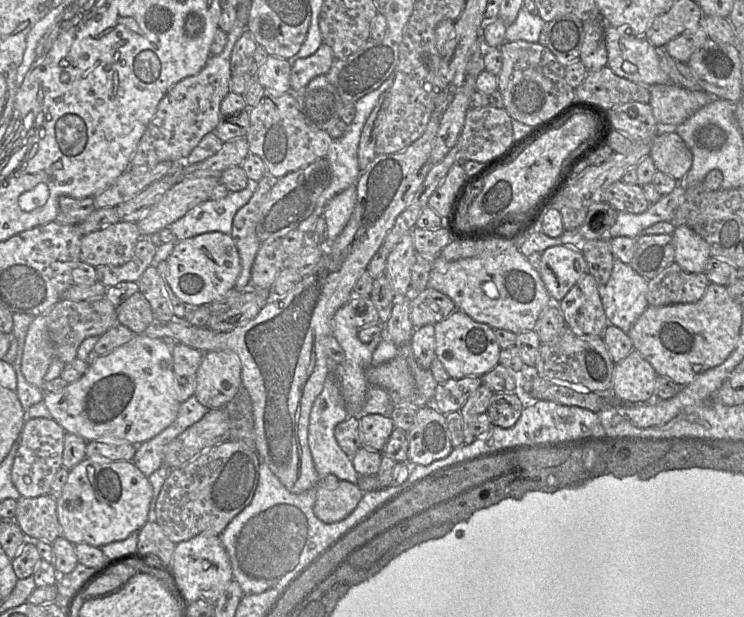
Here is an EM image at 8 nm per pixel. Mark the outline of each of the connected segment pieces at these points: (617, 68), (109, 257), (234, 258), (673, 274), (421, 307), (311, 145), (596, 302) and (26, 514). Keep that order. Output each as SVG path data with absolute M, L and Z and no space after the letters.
M605 23L605 42L608 52L607 66L617 76L647 87L672 83L660 67L663 50L655 48L644 36L635 36L626 29L613 27Z
M119 221L81 239L81 261L94 266L121 266L129 262L143 237L137 223Z
M206 232L176 241L167 259L168 283L178 298L189 306L208 305L225 296L235 287L241 272L241 259L231 235L223 232Z
M673 262L649 280L647 301L649 306L657 307L695 303L702 298L710 283L704 272L689 273Z
M433 288L419 293L410 292L410 318L414 328L433 324L446 319L457 308L446 294Z
M264 89L257 105L248 109L250 122L245 138L249 151L262 159L268 175L281 178L326 157L333 138L327 131L312 129L303 121L293 92L275 93Z
M589 272L569 290L559 302L559 308L573 332L603 338L609 322L600 297L600 286Z
M50 495L34 498L20 496L16 502L14 520L26 538L52 544L62 536L55 498Z

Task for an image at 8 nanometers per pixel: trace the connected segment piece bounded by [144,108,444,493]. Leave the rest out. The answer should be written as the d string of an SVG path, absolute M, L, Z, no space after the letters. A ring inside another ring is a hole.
M435 108L423 135L404 150L393 154L376 155L356 181L357 201L341 234L330 245L325 236L320 244L323 255L317 265L286 295L272 297L256 317L225 332L213 331L208 327L196 327L185 319L173 319L169 322L154 321L144 332L148 337L160 338L169 343L184 343L203 353L231 351L239 357L242 366L242 384L248 391L253 406L256 452L261 461L268 465L292 493L301 493L317 487L320 480L308 446L308 424L313 403L321 393L325 379L330 373L329 357L323 339L332 335L332 318L335 312L349 302L357 279L366 270L396 218L406 208L411 197L428 175L432 167L430 159L432 146L443 114L444 112L439 112Z

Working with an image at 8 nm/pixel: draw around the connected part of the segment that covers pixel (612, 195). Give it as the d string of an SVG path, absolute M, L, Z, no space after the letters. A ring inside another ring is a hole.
M622 180L616 181L606 190L605 201L617 211L634 214L643 213L650 206L642 185L627 184Z

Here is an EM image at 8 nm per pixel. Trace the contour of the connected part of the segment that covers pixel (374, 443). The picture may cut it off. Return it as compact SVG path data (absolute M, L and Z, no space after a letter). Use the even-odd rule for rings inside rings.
M362 414L359 417L362 447L382 452L394 428L390 416Z

